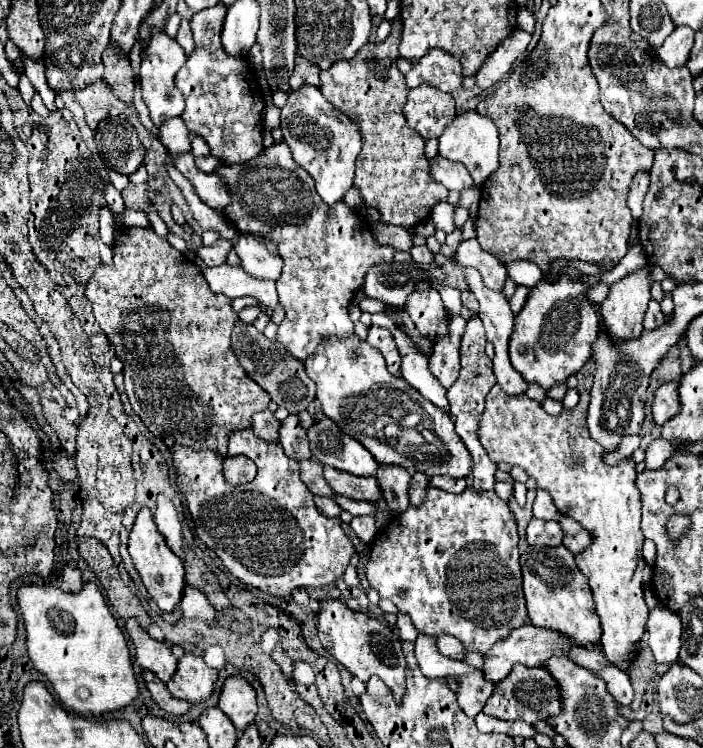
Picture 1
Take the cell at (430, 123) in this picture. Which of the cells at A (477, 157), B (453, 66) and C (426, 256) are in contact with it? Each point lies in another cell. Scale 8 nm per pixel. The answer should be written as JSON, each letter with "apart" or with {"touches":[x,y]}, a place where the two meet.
{"A":{"touches":[445,127]},"B":{"touches":[431,86]},"C":"apart"}

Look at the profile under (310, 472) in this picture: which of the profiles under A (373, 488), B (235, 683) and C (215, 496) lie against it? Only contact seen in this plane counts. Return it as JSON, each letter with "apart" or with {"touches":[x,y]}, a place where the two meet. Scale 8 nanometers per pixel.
{"A":{"touches":[325,479]},"B":"apart","C":{"touches":[303,481]}}

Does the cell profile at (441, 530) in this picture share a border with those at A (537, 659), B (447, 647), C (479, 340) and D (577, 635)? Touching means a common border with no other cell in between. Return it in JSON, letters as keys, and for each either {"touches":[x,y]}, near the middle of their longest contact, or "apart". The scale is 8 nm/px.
{"A":{"touches":[505,637]},"B":{"touches":[454,637]},"C":{"touches":[481,490]},"D":{"touches":[522,588]}}

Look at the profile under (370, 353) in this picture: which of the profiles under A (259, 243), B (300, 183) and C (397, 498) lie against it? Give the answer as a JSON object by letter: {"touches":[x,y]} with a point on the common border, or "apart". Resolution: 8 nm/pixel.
{"A":"apart","B":{"touches":[323,338]},"C":{"touches":[401,466]}}

